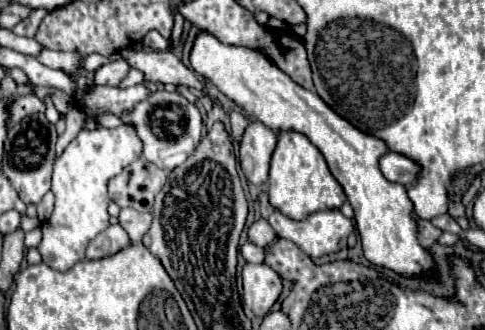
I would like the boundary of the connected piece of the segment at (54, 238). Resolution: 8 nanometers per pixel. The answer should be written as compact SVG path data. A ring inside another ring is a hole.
M133 127L81 131L73 143L53 165L51 191L55 193L55 209L49 221L43 223L43 239L37 251L43 263L55 271L69 271L75 263L85 259L85 249L97 233L109 227L109 195L107 181L123 171L131 161L141 157L143 143Z

